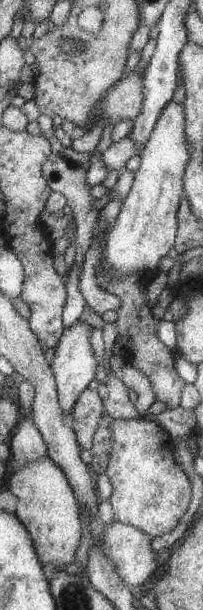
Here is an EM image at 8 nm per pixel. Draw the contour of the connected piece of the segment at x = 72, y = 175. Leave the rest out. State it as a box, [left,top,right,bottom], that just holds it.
[41,139,99,273]

